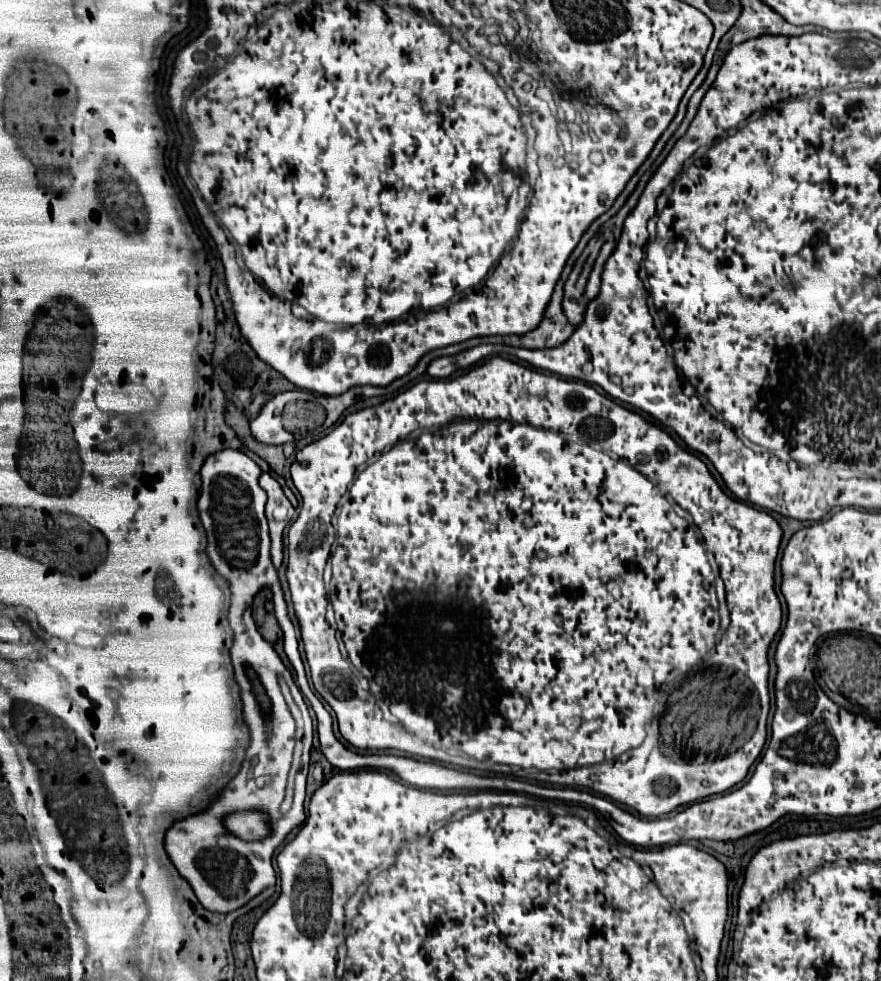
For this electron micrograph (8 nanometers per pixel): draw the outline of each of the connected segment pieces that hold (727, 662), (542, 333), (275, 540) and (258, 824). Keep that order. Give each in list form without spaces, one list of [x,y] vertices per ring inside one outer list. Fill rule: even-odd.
[[[492,356],[492,357],[491,357],[491,358],[490,358],[490,360],[486,360],[486,362],[482,362],[482,363],[480,363],[480,364],[478,364],[478,365],[477,365],[477,366],[475,366],[475,367],[474,367],[474,368],[472,368],[472,370],[470,370],[470,372],[466,372],[466,374],[462,374],[462,376],[456,376],[456,378],[454,378],[454,380],[431,380],[431,381],[423,381],[423,382],[420,382],[420,383],[418,383],[418,384],[416,384],[416,385],[414,385],[414,386],[412,386],[412,388],[410,388],[410,389],[408,389],[408,390],[406,390],[406,392],[402,392],[402,394],[398,394],[398,396],[396,396],[396,398],[390,398],[390,400],[386,400],[386,402],[382,402],[382,404],[378,404],[378,406],[372,406],[372,408],[364,408],[364,410],[358,410],[358,412],[354,412],[354,414],[348,414],[348,416],[346,416],[346,418],[344,418],[344,420],[342,420],[342,424],[340,424],[340,426],[338,426],[338,428],[334,428],[334,430],[332,430],[332,432],[330,432],[330,434],[328,434],[328,436],[324,436],[324,438],[322,438],[322,440],[318,440],[318,442],[314,442],[314,444],[310,444],[310,446],[306,446],[306,448],[302,448],[302,450],[300,450],[300,452],[298,452],[298,454],[296,454],[296,460],[294,460],[294,464],[292,464],[292,480],[294,480],[294,484],[296,484],[296,488],[298,488],[298,492],[300,492],[300,494],[302,494],[302,510],[300,510],[300,514],[298,514],[298,518],[296,518],[296,520],[294,520],[294,524],[292,524],[292,526],[290,526],[290,532],[288,532],[288,572],[286,572],[286,576],[288,576],[288,584],[290,584],[290,592],[292,592],[292,602],[294,602],[294,612],[296,612],[296,618],[298,618],[298,622],[300,622],[300,630],[302,630],[302,642],[304,642],[304,650],[306,650],[306,660],[308,660],[308,664],[310,664],[310,676],[312,676],[312,682],[314,682],[314,688],[316,688],[316,692],[318,692],[318,694],[320,694],[320,696],[322,696],[322,698],[324,698],[324,700],[326,700],[326,702],[328,702],[328,704],[330,704],[330,706],[332,706],[332,710],[334,710],[334,712],[336,712],[336,716],[338,716],[338,726],[340,726],[340,734],[342,734],[342,736],[344,736],[344,738],[346,738],[346,740],[348,740],[348,742],[350,742],[350,744],[354,744],[354,746],[356,746],[356,748],[360,748],[360,750],[400,750],[400,752],[406,752],[406,754],[410,754],[410,756],[420,756],[420,758],[428,758],[428,760],[436,760],[436,762],[444,762],[444,764],[454,764],[454,766],[462,766],[462,768],[470,768],[470,770],[490,770],[490,772],[500,772],[500,774],[518,774],[518,776],[526,776],[526,772],[530,772],[530,774],[528,774],[528,776],[530,776],[530,780],[538,780],[538,782],[552,782],[552,784],[562,784],[562,786],[586,786],[586,788],[590,788],[590,790],[592,790],[592,792],[598,792],[598,794],[604,794],[604,796],[610,796],[610,800],[614,800],[614,802],[620,802],[620,804],[626,804],[626,806],[630,806],[630,808],[634,808],[634,810],[636,810],[636,812],[638,812],[638,814],[642,814],[642,816],[664,816],[664,814],[668,814],[668,812],[672,812],[672,810],[674,810],[674,808],[678,808],[678,806],[684,806],[684,804],[688,804],[688,802],[696,802],[696,800],[702,800],[702,798],[708,798],[708,796],[714,796],[714,794],[722,794],[722,792],[726,792],[726,790],[728,790],[728,788],[732,788],[732,786],[736,786],[736,784],[738,784],[738,782],[742,782],[742,780],[744,780],[744,778],[746,778],[746,774],[748,774],[748,768],[750,768],[750,766],[752,766],[752,764],[754,764],[754,760],[756,760],[756,758],[758,758],[758,756],[760,756],[760,752],[762,752],[762,746],[764,746],[764,742],[766,742],[766,720],[768,720],[768,712],[770,712],[770,702],[768,702],[768,670],[770,670],[770,668],[768,668],[768,658],[766,658],[766,656],[768,656],[768,646],[770,646],[770,642],[772,642],[772,640],[774,640],[774,636],[776,636],[776,632],[778,632],[778,630],[780,630],[780,622],[782,622],[782,608],[780,608],[780,602],[778,602],[778,596],[776,596],[776,592],[774,592],[774,562],[776,562],[776,554],[778,554],[778,548],[780,548],[780,538],[782,538],[782,528],[780,528],[780,526],[778,526],[778,522],[776,522],[776,520],[774,520],[774,518],[772,518],[772,516],[770,516],[770,514],[766,514],[766,512],[762,512],[762,510],[756,510],[756,508],[752,508],[752,506],[748,506],[748,504],[746,504],[746,502],[742,502],[742,500],[736,500],[736,498],[730,498],[730,496],[728,496],[728,494],[724,494],[724,492],[722,492],[722,488],[720,488],[720,486],[718,486],[718,482],[716,482],[716,480],[714,480],[714,476],[712,476],[712,474],[710,474],[710,472],[708,472],[708,468],[706,468],[706,464],[704,464],[704,462],[702,462],[702,460],[700,460],[700,458],[696,458],[696,456],[694,456],[694,454],[690,454],[690,452],[686,452],[686,450],[684,450],[684,448],[680,448],[680,446],[678,446],[678,444],[676,444],[676,442],[674,442],[674,440],[672,440],[672,438],[670,438],[670,436],[668,436],[668,434],[666,434],[666,432],[664,432],[664,430],[662,430],[662,428],[658,428],[658,426],[654,426],[654,424],[648,424],[648,422],[646,422],[646,420],[644,420],[644,418],[642,418],[642,416],[640,416],[640,414],[636,414],[636,412],[632,412],[632,410],[626,410],[626,408],[624,408],[624,406],[620,406],[620,404],[616,404],[616,402],[612,402],[612,400],[610,400],[610,398],[606,398],[606,396],[602,396],[602,394],[600,394],[600,392],[596,392],[596,390],[594,390],[594,388],[592,388],[592,386],[588,386],[588,384],[586,384],[586,383],[584,383],[584,382],[576,382],[576,380],[567,380],[567,379],[564,379],[564,378],[558,378],[558,376],[554,376],[554,374],[546,374],[546,372],[538,372],[538,370],[532,370],[532,368],[526,368],[526,366],[520,366],[520,364],[516,364],[516,362],[514,362],[514,361],[512,361],[512,360],[509,360],[509,359],[506,359],[506,358],[502,358],[502,357],[501,357],[501,356]],[[438,414],[448,414],[448,416],[446,416],[446,418],[444,418],[444,420],[440,420],[440,416],[438,416]],[[376,452],[378,452],[378,454],[380,454],[380,456],[378,456],[378,460],[376,460],[376,462],[374,462],[374,464],[370,464],[370,466],[368,466],[368,472],[388,472],[388,476],[356,476],[356,480],[354,480],[354,474],[356,474],[356,470],[358,470],[358,468],[360,468],[360,466],[362,466],[362,464],[366,464],[366,460],[370,460],[370,458],[374,458],[374,456],[376,456]],[[608,452],[614,452],[614,454],[616,454],[616,456],[618,456],[618,460],[612,460],[612,458],[610,458],[610,456],[608,456]],[[642,468],[664,468],[664,472],[654,472],[654,470],[650,470],[650,472],[652,472],[652,474],[654,474],[654,476],[652,476],[652,474],[650,474],[650,476],[648,476],[648,474],[644,474],[644,472],[646,472],[646,470],[642,470]],[[432,476],[472,476],[472,478],[432,478]],[[506,476],[516,476],[516,478],[518,478],[518,480],[516,480],[516,486],[514,486],[514,480],[506,480]],[[352,480],[354,480],[354,484],[352,484],[352,492],[350,492],[350,500],[348,500],[348,502],[346,502],[346,504],[344,504],[344,506],[342,506],[342,512],[340,512],[340,516],[338,516],[338,548],[336,548],[336,552],[334,552],[334,554],[332,554],[332,584],[336,584],[336,586],[334,586],[334,590],[332,590],[332,592],[330,592],[330,600],[332,600],[332,606],[334,606],[334,614],[336,614],[336,624],[338,624],[338,632],[340,632],[340,638],[342,638],[342,642],[344,642],[344,646],[346,646],[346,652],[348,652],[348,658],[350,658],[350,660],[352,660],[352,662],[354,662],[354,664],[356,664],[356,666],[358,666],[358,668],[360,668],[360,670],[362,670],[362,666],[364,666],[364,662],[370,662],[370,666],[372,666],[372,664],[374,664],[374,662],[372,662],[372,660],[380,660],[380,658],[384,658],[384,660],[380,660],[380,662],[382,662],[382,664],[384,664],[384,668],[382,668],[382,672],[384,672],[384,674],[380,674],[380,670],[378,670],[378,674],[374,674],[374,670],[372,670],[372,676],[378,676],[378,678],[376,678],[376,680],[378,680],[378,682],[380,682],[380,686],[382,686],[382,688],[374,688],[374,686],[372,686],[372,684],[370,684],[370,682],[372,682],[372,680],[370,680],[370,676],[366,676],[366,678],[364,678],[364,676],[362,676],[362,672],[360,672],[360,670],[358,670],[358,668],[356,668],[356,666],[354,666],[354,664],[352,664],[352,662],[350,662],[350,660],[342,660],[342,654],[340,654],[340,648],[338,648],[338,640],[336,640],[336,636],[334,636],[334,632],[330,632],[330,624],[328,624],[328,622],[326,622],[326,606],[328,606],[328,600],[326,600],[326,588],[324,588],[324,578],[322,578],[322,574],[324,574],[324,566],[326,566],[326,562],[328,562],[328,554],[330,554],[330,546],[332,546],[332,542],[334,542],[334,526],[332,526],[332,516],[334,516],[334,510],[336,510],[336,504],[338,504],[338,503],[339,503],[339,502],[340,502],[340,498],[342,498],[342,496],[344,496],[344,494],[346,494],[346,490],[348,490],[348,484],[350,484],[350,482],[352,482]],[[650,480],[652,480],[652,482],[654,482],[654,484],[656,484],[656,486],[658,486],[658,488],[660,488],[660,490],[662,490],[662,492],[664,492],[664,494],[668,494],[668,496],[672,496],[672,498],[674,498],[674,500],[676,500],[676,504],[678,504],[678,506],[680,506],[680,508],[684,508],[684,510],[686,510],[686,512],[690,512],[690,516],[692,516],[692,518],[694,518],[694,524],[696,524],[696,528],[698,528],[698,530],[700,530],[700,534],[702,534],[702,538],[704,538],[704,546],[706,546],[706,550],[708,550],[708,552],[710,552],[710,554],[714,554],[714,556],[716,556],[716,561],[715,561],[715,558],[714,558],[714,556],[713,556],[713,555],[710,555],[710,556],[708,556],[708,558],[706,558],[706,552],[704,552],[704,546],[702,546],[702,544],[700,544],[700,538],[698,538],[698,536],[696,536],[696,530],[694,530],[694,528],[688,528],[688,522],[686,522],[686,520],[682,520],[682,518],[680,518],[680,516],[676,516],[676,512],[674,512],[674,510],[672,510],[672,506],[670,506],[670,504],[668,504],[668,502],[666,502],[666,498],[664,498],[664,494],[662,494],[662,492],[660,492],[660,490],[658,490],[658,488],[656,488],[656,486],[652,486],[652,482],[650,482]],[[718,601],[719,601],[719,614],[720,614],[720,628],[721,628],[721,629],[723,629],[723,630],[726,630],[726,629],[727,629],[727,628],[728,628],[728,626],[729,626],[729,624],[730,624],[730,628],[728,628],[728,630],[726,630],[726,632],[724,632],[724,634],[722,634],[722,638],[720,638],[720,642],[718,642],[718,644],[716,644],[716,634],[718,634]],[[714,644],[716,644],[716,654],[714,654],[714,656],[712,656],[712,662],[714,662],[714,664],[724,664],[724,666],[732,666],[732,668],[736,668],[736,670],[740,670],[740,672],[742,672],[742,674],[746,674],[746,676],[748,676],[748,678],[750,678],[750,680],[752,680],[752,684],[754,684],[754,686],[756,686],[756,690],[758,690],[758,694],[760,694],[760,716],[758,716],[758,724],[756,724],[756,730],[754,730],[754,734],[752,734],[752,738],[750,738],[750,740],[748,740],[748,742],[746,742],[746,744],[744,744],[744,746],[742,746],[742,748],[738,748],[738,750],[736,750],[736,752],[732,752],[732,754],[728,754],[728,756],[724,756],[724,758],[718,758],[718,760],[714,760],[714,762],[704,762],[704,764],[676,764],[676,762],[672,762],[672,760],[668,760],[668,758],[666,758],[666,756],[662,756],[662,752],[660,752],[660,750],[658,750],[658,746],[656,746],[656,748],[652,748],[652,750],[650,750],[650,754],[646,754],[646,758],[642,758],[642,760],[638,760],[638,758],[636,758],[636,756],[632,756],[632,754],[624,754],[624,752],[626,752],[626,750],[630,750],[630,748],[638,748],[638,746],[640,746],[640,744],[642,744],[642,740],[644,740],[644,738],[646,738],[646,730],[644,730],[644,726],[646,726],[646,724],[648,724],[648,722],[650,722],[650,720],[652,720],[652,716],[654,716],[654,704],[656,704],[656,700],[658,700],[658,694],[660,694],[660,686],[662,686],[662,684],[666,684],[666,682],[672,682],[672,680],[674,680],[674,678],[676,678],[676,676],[678,676],[678,674],[680,674],[680,668],[682,668],[682,666],[684,666],[684,664],[698,664],[698,662],[700,662],[700,660],[702,660],[702,658],[704,658],[704,656],[706,656],[706,654],[708,654],[708,650],[710,650],[710,648],[714,648]],[[396,716],[412,716],[412,724],[414,724],[414,728],[410,728],[410,726],[408,726],[408,724],[404,724],[404,722],[402,722],[402,720],[400,720],[400,718],[398,718],[398,720],[396,720]],[[492,762],[496,762],[496,766],[500,766],[500,764],[508,764],[508,766],[506,766],[506,768],[510,768],[510,770],[494,770],[494,764],[492,764]],[[588,764],[592,764],[592,768],[590,768],[590,772],[564,772],[564,770],[568,770],[568,768],[578,768],[578,766],[588,766]]]
[[[556,284],[556,292],[552,294],[548,312],[544,312],[544,320],[540,322],[540,328],[534,328],[532,332],[526,332],[524,336],[496,336],[496,344],[510,344],[510,346],[520,346],[520,348],[554,348],[554,346],[560,346],[564,340],[568,340],[572,330],[574,326],[566,320],[562,312],[562,284]]]
[[[262,474],[260,476],[260,486],[266,490],[268,494],[268,504],[266,504],[266,518],[270,524],[270,538],[272,538],[272,560],[276,566],[282,564],[284,558],[284,542],[282,542],[282,534],[284,528],[292,522],[294,518],[294,506],[290,504],[290,500],[286,498],[284,490],[280,488],[280,484],[270,476],[270,474]]]
[[[238,812],[224,820],[228,832],[242,840],[258,840],[268,834],[268,820],[260,812]]]

